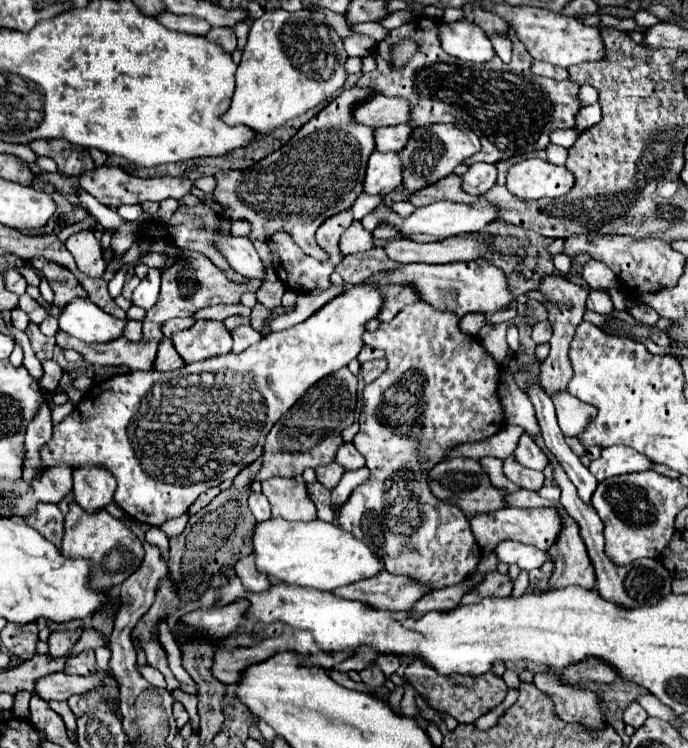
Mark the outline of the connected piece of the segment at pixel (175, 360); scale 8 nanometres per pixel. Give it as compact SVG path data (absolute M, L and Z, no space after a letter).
M163 336L161 342L159 342L155 368L165 372L165 370L177 370L177 368L183 368L183 366L185 366L185 362L181 360L181 356L177 356L177 350L173 348L173 342Z

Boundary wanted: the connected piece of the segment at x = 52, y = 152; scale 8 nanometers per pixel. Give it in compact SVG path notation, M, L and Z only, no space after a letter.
M33 140L29 142L31 150L37 156L49 156L57 162L57 166L67 172L69 176L77 176L81 172L93 170L95 164L85 148L73 146L67 140Z

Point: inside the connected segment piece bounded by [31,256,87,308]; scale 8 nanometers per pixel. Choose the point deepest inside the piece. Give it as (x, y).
(65, 286)

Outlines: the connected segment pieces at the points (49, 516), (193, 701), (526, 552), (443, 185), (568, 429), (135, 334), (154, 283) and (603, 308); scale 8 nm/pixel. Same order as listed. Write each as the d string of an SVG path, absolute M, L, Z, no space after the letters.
M39 504L37 512L29 518L25 518L25 524L35 528L41 536L51 540L55 546L61 546L63 514L55 504Z
M175 690L175 692L173 692L173 698L175 698L175 700L179 700L179 702L185 706L185 710L189 712L189 718L191 718L191 726L193 726L193 730L197 732L197 728L199 728L197 698L195 698L193 694L185 694L185 692L181 692L181 690Z
M505 540L495 548L497 556L501 562L507 564L517 564L521 570L533 570L533 568L541 568L545 562L551 562L551 554L549 552L541 552L533 546L525 546L521 542L513 542L513 540Z
M445 176L445 180L439 180L437 184L429 184L429 188L421 188L421 192L413 192L413 196L407 198L413 206L421 208L437 200L449 200L449 202L475 202L477 196L467 196L461 190L461 178L459 176Z
M559 392L557 396L551 396L551 400L557 412L559 428L563 430L565 436L577 436L579 432L583 432L589 420L597 416L597 408L577 400L569 392Z
M129 320L127 322L127 326L125 326L125 334L123 334L127 340L131 340L131 342L137 342L137 340L141 340L141 336L143 336L143 330L141 330L141 322L137 322L137 320Z
M151 268L147 278L141 280L141 284L137 286L132 294L133 305L145 310L155 306L157 296L159 296L159 286L161 286L161 272L157 268Z
M591 290L589 300L586 301L586 308L599 314L609 314L615 310L607 290Z

